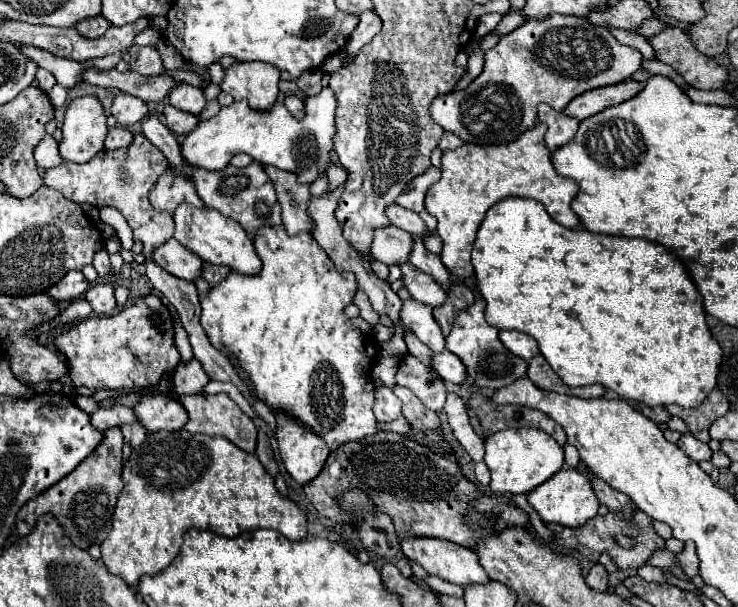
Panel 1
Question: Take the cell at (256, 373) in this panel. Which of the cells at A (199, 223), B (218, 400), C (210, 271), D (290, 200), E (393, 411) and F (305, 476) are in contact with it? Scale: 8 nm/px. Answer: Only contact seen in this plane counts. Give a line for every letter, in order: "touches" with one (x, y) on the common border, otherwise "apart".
A: touches (259, 259)
B: apart
C: touches (221, 280)
D: touches (296, 233)
E: touches (373, 404)
F: touches (305, 425)

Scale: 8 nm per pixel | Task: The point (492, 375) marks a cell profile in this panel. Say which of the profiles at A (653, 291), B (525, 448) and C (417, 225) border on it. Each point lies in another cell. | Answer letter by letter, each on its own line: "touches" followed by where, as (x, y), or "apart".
A: touches (485, 318)
B: apart
C: apart

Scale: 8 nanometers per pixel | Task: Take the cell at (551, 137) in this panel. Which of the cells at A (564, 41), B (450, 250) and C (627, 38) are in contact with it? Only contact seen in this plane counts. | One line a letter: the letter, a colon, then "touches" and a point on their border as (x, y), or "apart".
A: touches (549, 105)
B: touches (544, 135)
C: apart

